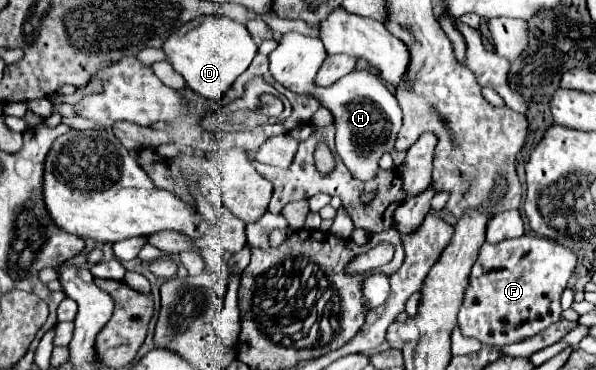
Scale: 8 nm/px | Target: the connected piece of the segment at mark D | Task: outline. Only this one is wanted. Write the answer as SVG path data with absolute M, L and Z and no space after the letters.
M200 16L190 24L184 24L176 34L164 42L166 60L178 74L184 76L186 86L204 98L220 98L232 82L250 66L258 46L250 38L244 24L224 16Z

